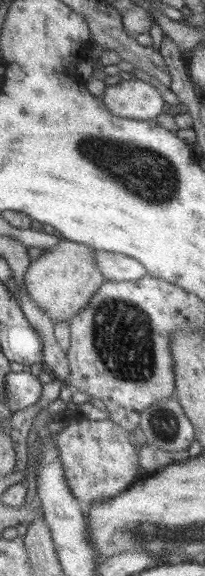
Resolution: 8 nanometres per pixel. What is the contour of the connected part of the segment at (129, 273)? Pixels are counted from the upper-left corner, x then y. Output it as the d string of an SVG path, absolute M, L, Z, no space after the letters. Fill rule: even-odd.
M106 250L95 251L94 264L98 266L104 280L134 282L149 275L146 268L137 259L122 253L112 253Z

